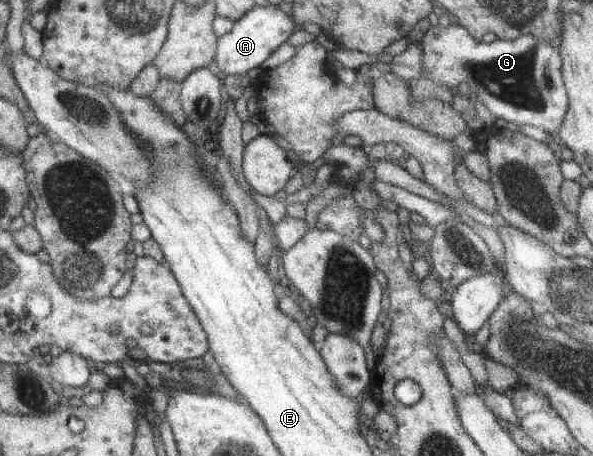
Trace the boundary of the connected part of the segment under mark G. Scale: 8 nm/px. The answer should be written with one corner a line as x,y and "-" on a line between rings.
454,22
446,28
430,25
419,40
421,46
419,66
423,78
444,85
448,91
455,91
461,82
466,83
470,91
476,95
476,100
484,104
496,118
517,125
536,126
548,134
558,132
565,110
568,108
568,97
562,81
561,60
556,44
538,40
531,34
524,34
514,40
495,39
488,43
472,38
462,26

